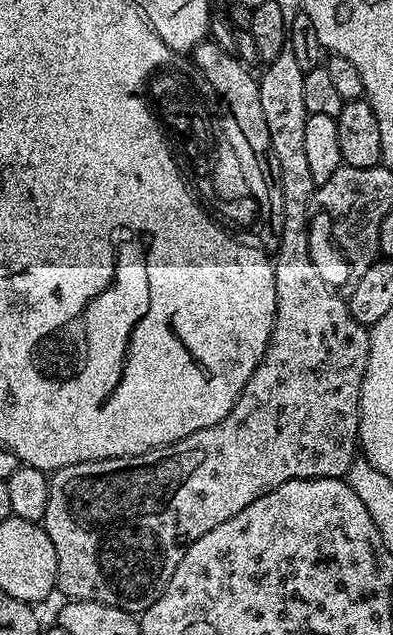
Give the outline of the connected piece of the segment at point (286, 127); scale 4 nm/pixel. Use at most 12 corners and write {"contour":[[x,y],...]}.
{"contour":[[258,77],[277,310],[219,424],[50,473],[57,588],[142,614],[185,550],[357,459],[371,333],[311,257],[305,78]]}

